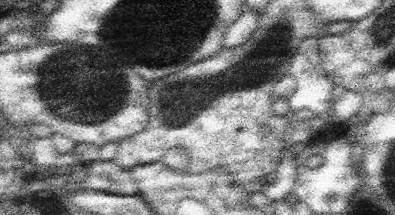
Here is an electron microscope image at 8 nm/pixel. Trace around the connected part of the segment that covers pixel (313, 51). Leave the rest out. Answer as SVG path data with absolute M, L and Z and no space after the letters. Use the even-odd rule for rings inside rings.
M310 36L301 41L292 58L289 72L296 78L296 91L289 97L289 113L307 108L324 119L336 119L333 111L334 80L321 66L319 37Z

